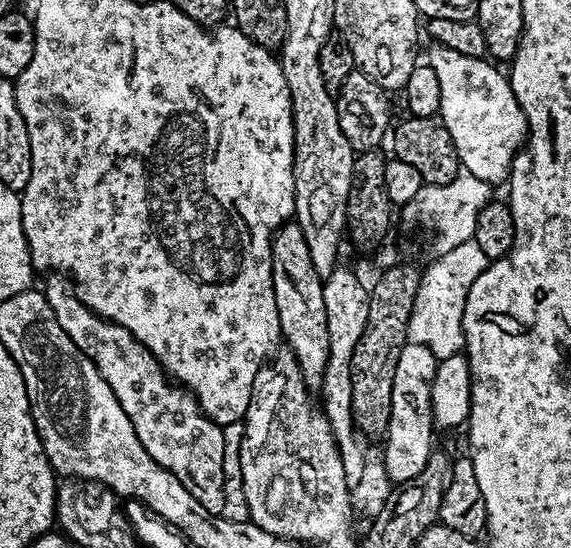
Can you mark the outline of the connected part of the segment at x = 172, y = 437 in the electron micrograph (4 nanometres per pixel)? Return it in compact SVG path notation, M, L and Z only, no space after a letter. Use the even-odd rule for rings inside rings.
M52 276L48 282L48 287L43 287L42 293L45 298L48 299L48 304L54 316L58 320L58 324L62 324L62 332L66 332L66 336L70 336L70 340L76 347L79 348L86 356L90 356L93 360L93 368L101 373L101 378L109 385L110 392L117 398L118 404L122 406L123 411L126 412L126 416L130 418L130 424L134 428L134 432L138 436L138 440L142 444L142 448L146 448L148 455L154 459L154 461L160 465L163 470L169 470L169 472L177 478L182 484L182 488L186 488L186 492L190 492L190 496L194 496L194 500L199 506L210 515L220 516L225 513L224 511L224 434L225 431L221 427L217 426L215 422L209 420L203 413L201 413L199 406L196 405L195 399L179 385L173 384L169 377L161 369L159 362L153 357L151 353L130 332L126 332L121 326L115 326L112 322L105 321L104 318L99 318L97 314L93 313L88 306L85 306L79 298L76 297L73 287L69 285L63 277Z

